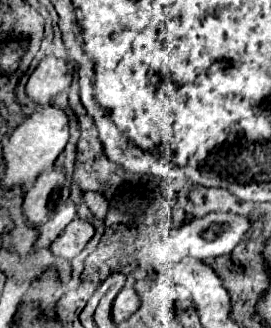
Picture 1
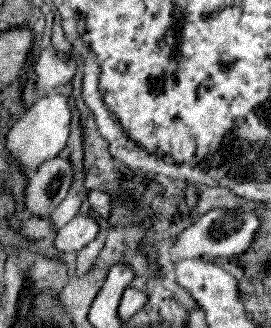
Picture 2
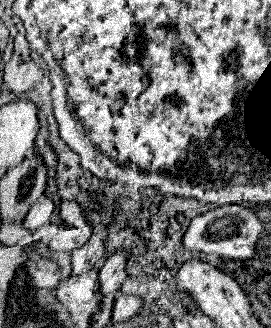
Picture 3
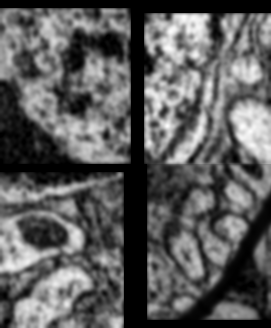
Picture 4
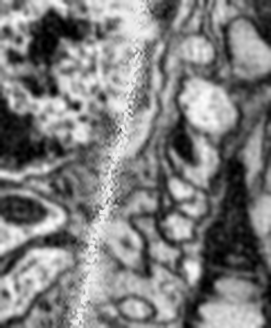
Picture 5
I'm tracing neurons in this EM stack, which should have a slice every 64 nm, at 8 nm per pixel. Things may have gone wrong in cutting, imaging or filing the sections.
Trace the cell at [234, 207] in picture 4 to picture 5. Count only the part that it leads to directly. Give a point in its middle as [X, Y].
[180, 191]

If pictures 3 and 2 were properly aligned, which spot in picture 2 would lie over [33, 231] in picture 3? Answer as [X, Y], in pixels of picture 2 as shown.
[66, 217]

